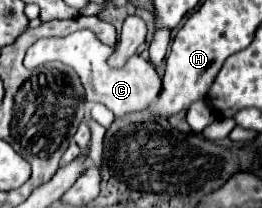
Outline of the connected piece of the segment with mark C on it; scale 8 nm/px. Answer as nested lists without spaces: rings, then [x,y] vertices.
[[[77,30],[69,36],[63,38],[41,38],[37,40],[29,50],[27,50],[27,68],[33,70],[45,62],[53,62],[59,60],[67,66],[71,66],[87,92],[87,100],[89,102],[99,102],[103,106],[107,106],[117,118],[129,114],[129,112],[141,112],[145,108],[149,108],[157,94],[161,92],[161,78],[155,70],[155,66],[145,60],[143,56],[131,56],[129,62],[125,64],[125,68],[113,70],[107,66],[107,58],[113,54],[113,48],[105,46],[101,40],[97,40],[97,36],[89,30]]]

